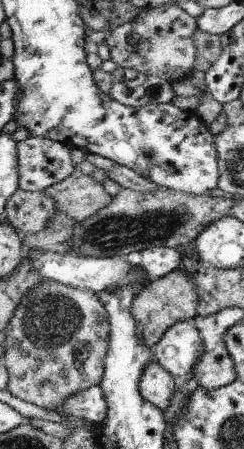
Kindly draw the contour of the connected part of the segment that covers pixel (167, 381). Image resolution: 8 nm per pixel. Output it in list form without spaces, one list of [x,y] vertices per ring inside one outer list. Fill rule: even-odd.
[[[150,361],[138,379],[138,393],[142,399],[159,410],[170,406],[170,398],[177,387],[172,375],[164,371],[156,361]]]

